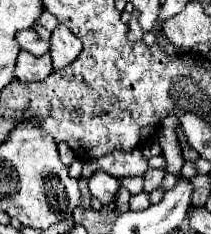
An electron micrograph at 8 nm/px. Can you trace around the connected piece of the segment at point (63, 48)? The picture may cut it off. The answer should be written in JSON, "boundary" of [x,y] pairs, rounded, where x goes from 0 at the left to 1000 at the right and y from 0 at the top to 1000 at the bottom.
{"boundary":[[[270,107],[261,132],[242,141],[242,252],[251,252],[251,286],[261,295],[299,295],[327,269],[346,269],[365,252],[365,235],[393,209],[393,184],[299,107]]]}

